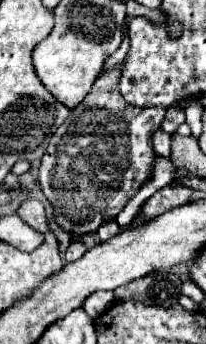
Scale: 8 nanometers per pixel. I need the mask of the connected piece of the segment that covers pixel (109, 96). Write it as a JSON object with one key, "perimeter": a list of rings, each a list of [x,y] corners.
{"perimeter":[[[121,65],[101,75],[93,83],[89,95],[71,111],[67,123],[63,123],[55,131],[47,147],[47,153],[41,157],[41,167],[39,167],[41,189],[55,207],[55,213],[57,213],[55,221],[71,235],[81,237],[85,233],[97,231],[99,223],[113,219],[123,209],[127,199],[135,195],[135,191],[143,185],[143,181],[151,173],[151,163],[155,157],[151,135],[161,127],[165,107],[133,107],[125,103],[117,89],[119,69]]]}

